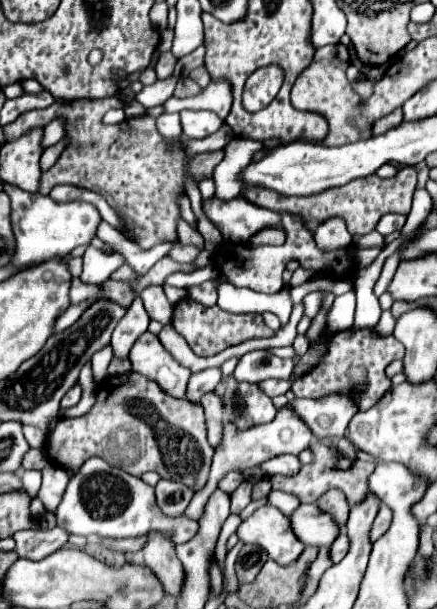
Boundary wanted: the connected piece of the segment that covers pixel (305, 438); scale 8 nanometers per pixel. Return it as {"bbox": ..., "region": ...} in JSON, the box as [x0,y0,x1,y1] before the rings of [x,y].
{"bbox":[183,409,313,521],"region":[[[283,409],[283,413],[277,413],[277,417],[271,423],[255,425],[255,427],[249,427],[249,429],[237,429],[231,421],[223,421],[223,439],[215,449],[209,481],[203,489],[195,491],[193,501],[185,509],[183,517],[199,521],[205,513],[205,505],[207,505],[209,497],[215,493],[215,489],[219,487],[219,481],[229,471],[239,471],[241,473],[245,469],[259,467],[263,461],[267,461],[267,457],[275,457],[275,455],[283,455],[283,453],[299,455],[303,449],[307,449],[311,445],[311,441],[313,441],[313,437],[311,437],[311,431],[307,429],[307,425],[303,425],[303,421],[299,421],[299,417],[295,417],[293,413],[287,413],[287,409]]]}

